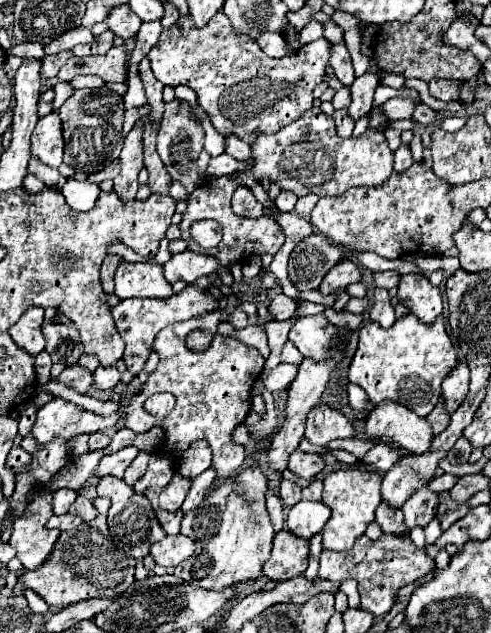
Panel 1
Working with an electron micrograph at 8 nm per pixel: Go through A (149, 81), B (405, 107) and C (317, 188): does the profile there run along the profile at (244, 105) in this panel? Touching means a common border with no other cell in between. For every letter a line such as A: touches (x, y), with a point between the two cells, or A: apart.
A: touches (152, 71)
B: apart
C: touches (281, 127)

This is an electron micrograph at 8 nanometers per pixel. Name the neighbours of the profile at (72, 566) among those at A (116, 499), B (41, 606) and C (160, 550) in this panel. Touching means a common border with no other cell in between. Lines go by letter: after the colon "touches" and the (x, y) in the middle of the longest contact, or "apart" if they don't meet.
A: touches (110, 534)
B: touches (38, 595)
C: apart

